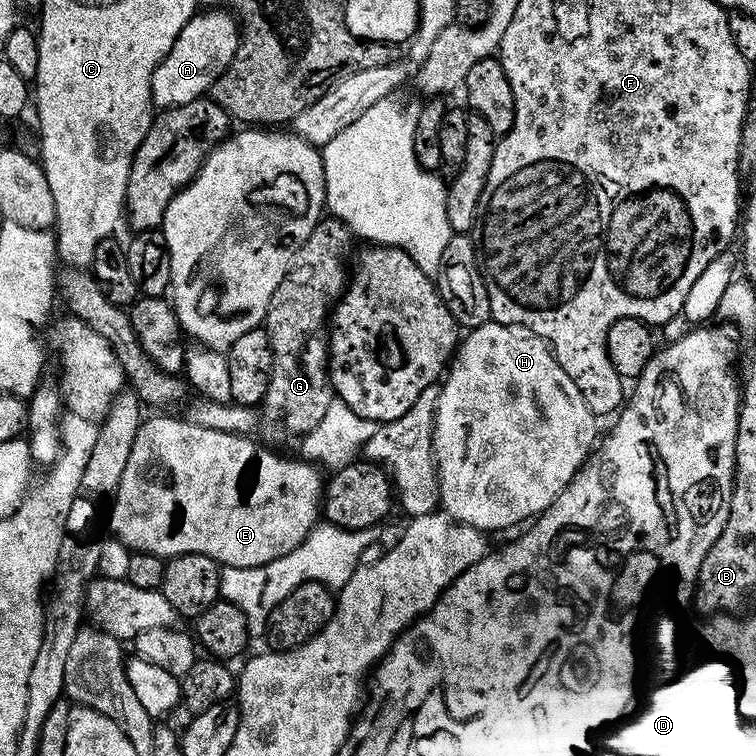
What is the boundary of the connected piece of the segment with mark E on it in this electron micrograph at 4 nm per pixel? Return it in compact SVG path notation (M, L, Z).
M152 414L140 425L138 434L134 438L134 446L130 450L130 459L126 462L126 470L122 470L122 482L118 482L118 490L110 501L110 511L107 513L108 524L112 532L128 547L137 552L152 552L161 558L181 556L187 552L206 554L214 558L216 563L226 567L254 567L262 566L280 555L294 550L312 531L322 516L322 497L325 481L320 480L321 469L315 463L305 462L303 459L287 460L284 456L275 456L268 448L259 448L254 439L247 435L232 435L214 429L203 429L202 426L191 425L176 414Z

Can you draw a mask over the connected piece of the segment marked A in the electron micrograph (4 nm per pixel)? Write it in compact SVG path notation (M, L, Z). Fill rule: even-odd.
M228 10L197 11L182 26L170 54L152 75L152 102L157 109L172 108L176 104L185 104L201 99L211 89L212 84L230 66L234 54L240 45L238 20Z

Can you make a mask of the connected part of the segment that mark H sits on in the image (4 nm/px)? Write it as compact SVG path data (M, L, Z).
M495 322L471 329L459 341L446 369L446 375L436 393L432 451L436 454L436 479L440 486L439 507L442 509L443 515L452 520L459 520L462 524L468 524L472 528L478 528L485 534L493 534L492 532L498 531L499 528L512 528L515 524L523 525L525 522L531 521L552 505L554 498L558 498L558 494L562 494L564 487L572 481L574 474L584 465L598 440L596 424L598 424L597 417L593 416L591 410L586 406L578 386L574 386L574 382L570 382L570 374L566 374L566 370L562 370L562 366L557 362L556 356L543 335L533 334L531 331L511 324Z

